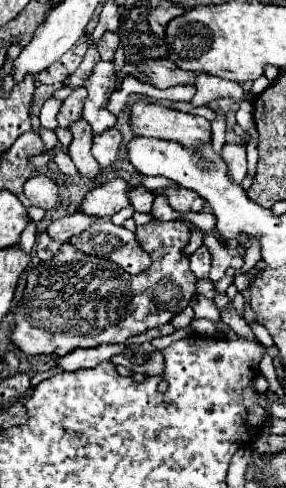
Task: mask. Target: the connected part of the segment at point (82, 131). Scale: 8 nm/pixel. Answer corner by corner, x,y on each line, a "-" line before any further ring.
80,119
70,127
70,131
72,131
74,139
68,147
70,149
68,155
76,163
80,175
94,181
100,175
100,165
96,163
96,159
92,155
92,137
94,137
92,129
88,127
88,123
84,123
84,119

